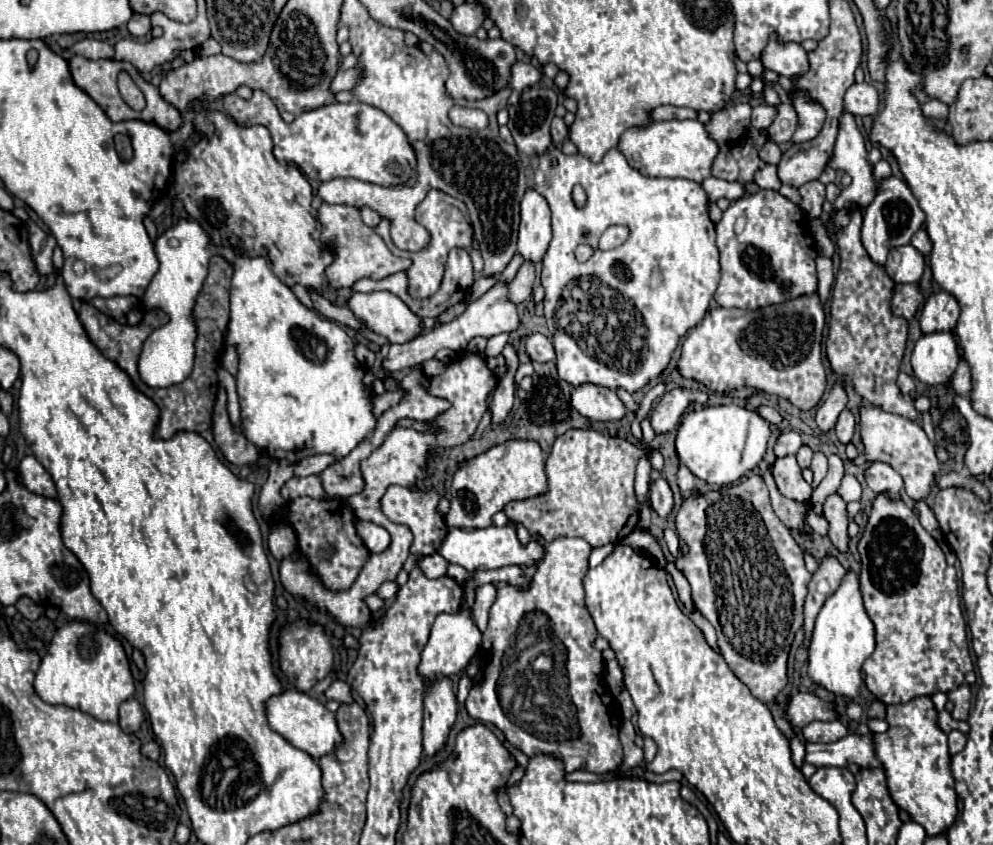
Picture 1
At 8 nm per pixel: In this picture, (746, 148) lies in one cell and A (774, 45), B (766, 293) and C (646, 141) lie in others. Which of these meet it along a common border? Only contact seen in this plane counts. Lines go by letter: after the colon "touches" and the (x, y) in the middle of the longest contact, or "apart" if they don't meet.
A: apart
B: touches (752, 194)
C: touches (717, 147)

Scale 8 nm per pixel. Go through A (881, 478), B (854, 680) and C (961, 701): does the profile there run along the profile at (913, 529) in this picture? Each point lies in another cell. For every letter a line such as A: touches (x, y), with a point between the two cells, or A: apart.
A: touches (888, 494)
B: touches (871, 622)
C: touches (956, 688)

